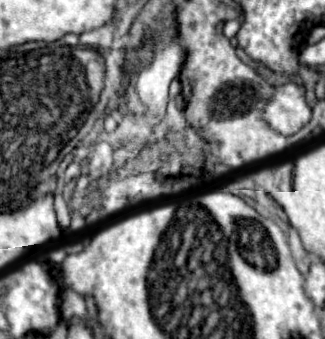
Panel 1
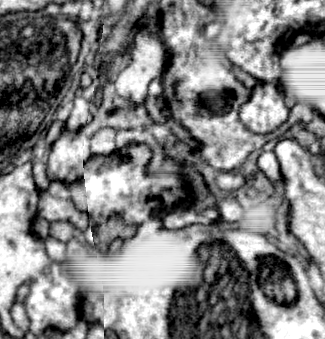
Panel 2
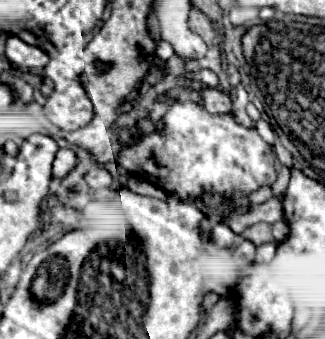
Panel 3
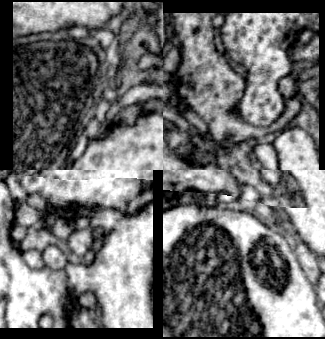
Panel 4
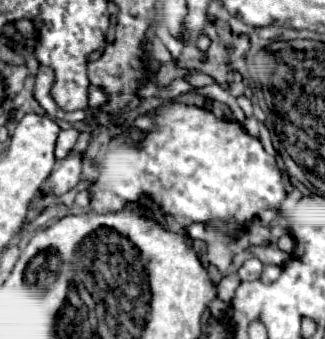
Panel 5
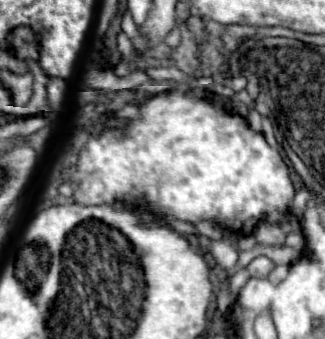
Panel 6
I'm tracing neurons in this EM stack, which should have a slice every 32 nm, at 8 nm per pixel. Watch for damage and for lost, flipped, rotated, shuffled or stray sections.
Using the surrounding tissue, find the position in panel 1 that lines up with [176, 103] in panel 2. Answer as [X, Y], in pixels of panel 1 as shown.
[196, 101]

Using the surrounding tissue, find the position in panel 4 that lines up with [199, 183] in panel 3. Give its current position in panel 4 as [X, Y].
[100, 187]

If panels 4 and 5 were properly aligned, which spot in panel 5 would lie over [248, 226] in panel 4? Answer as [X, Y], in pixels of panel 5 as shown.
[65, 229]

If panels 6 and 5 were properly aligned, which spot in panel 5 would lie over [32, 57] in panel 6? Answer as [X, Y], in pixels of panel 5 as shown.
[29, 50]

